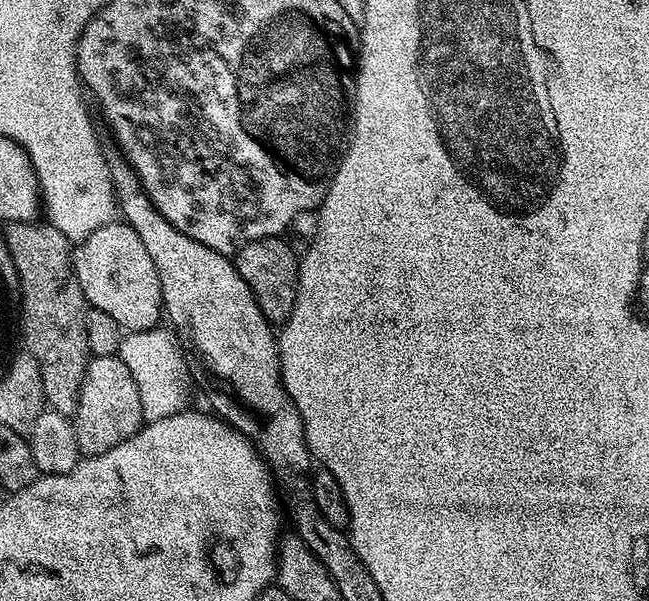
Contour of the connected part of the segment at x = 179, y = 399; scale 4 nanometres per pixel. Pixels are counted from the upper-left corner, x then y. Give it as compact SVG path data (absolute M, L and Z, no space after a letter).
M157 326L145 332L127 333L123 342L120 343L118 355L122 362L126 362L130 374L134 374L134 382L138 382L138 398L142 398L142 414L145 421L170 418L170 414L185 411L184 360L186 364L186 352L179 339L167 327Z

